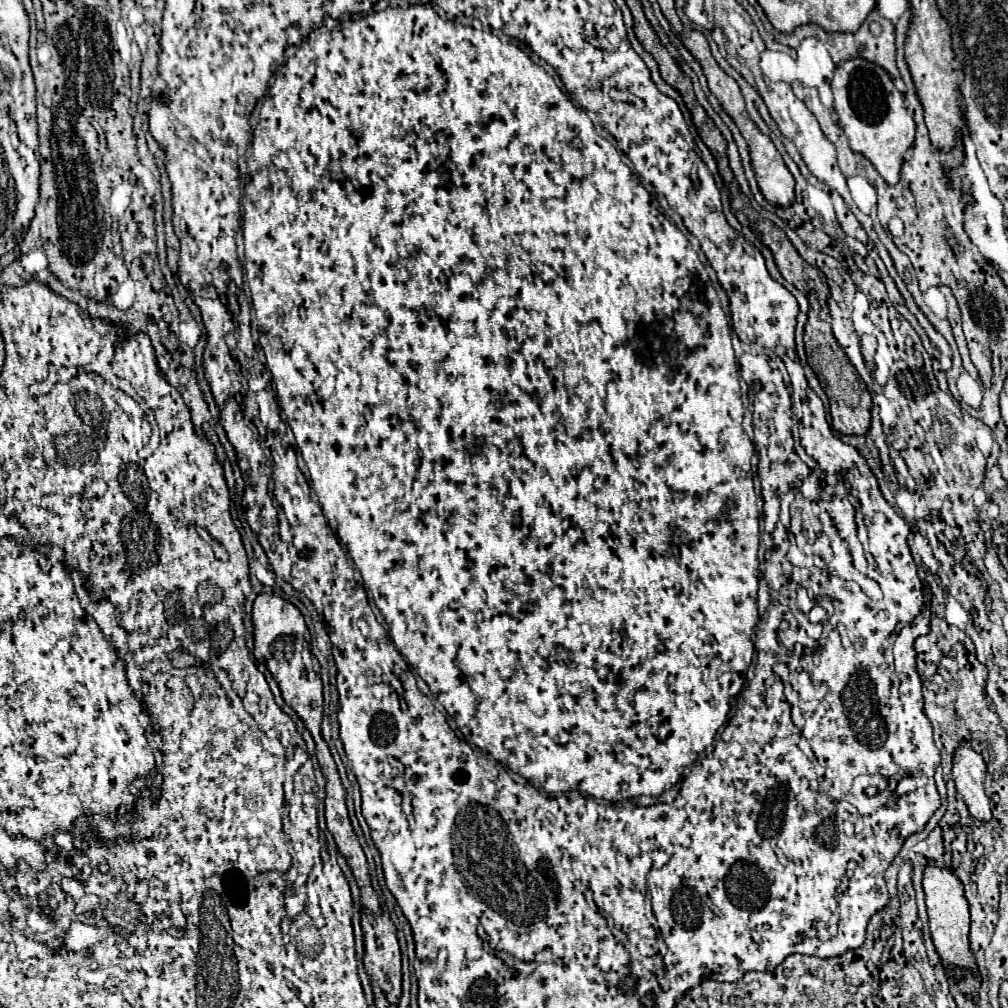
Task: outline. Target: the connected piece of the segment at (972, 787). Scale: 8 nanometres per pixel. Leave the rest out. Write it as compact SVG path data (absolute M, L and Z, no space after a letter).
M959 747L955 751L951 775L957 793L963 797L969 813L979 821L991 821L991 803L983 789L985 773L987 773L985 761L977 751L969 747Z

